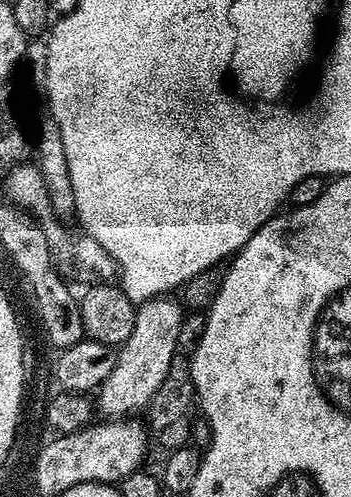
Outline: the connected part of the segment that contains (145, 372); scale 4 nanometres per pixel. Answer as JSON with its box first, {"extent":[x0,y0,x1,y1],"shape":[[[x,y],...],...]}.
{"extent":[97,294,185,418],"shape":[[[167,294],[153,296],[136,307],[133,334],[118,349],[113,374],[105,378],[103,385],[97,390],[97,408],[107,418],[127,418],[138,410],[146,409],[153,394],[157,394],[157,386],[169,371],[169,362],[177,354],[179,348],[179,331],[185,315],[185,309],[178,299],[170,300]]]}

